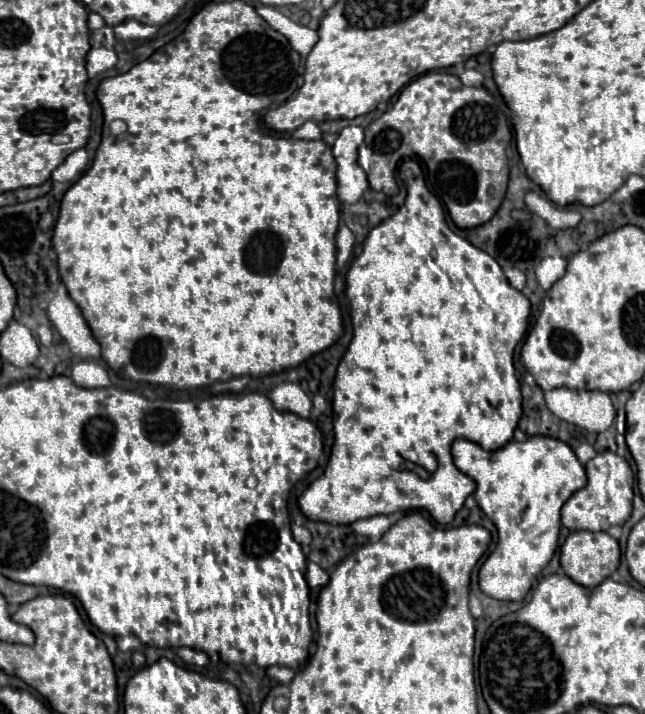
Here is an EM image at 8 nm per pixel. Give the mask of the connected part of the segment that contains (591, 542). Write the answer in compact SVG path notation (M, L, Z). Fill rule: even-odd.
M572 532L560 548L560 564L568 578L584 588L594 588L606 580L620 564L620 546L606 532Z

